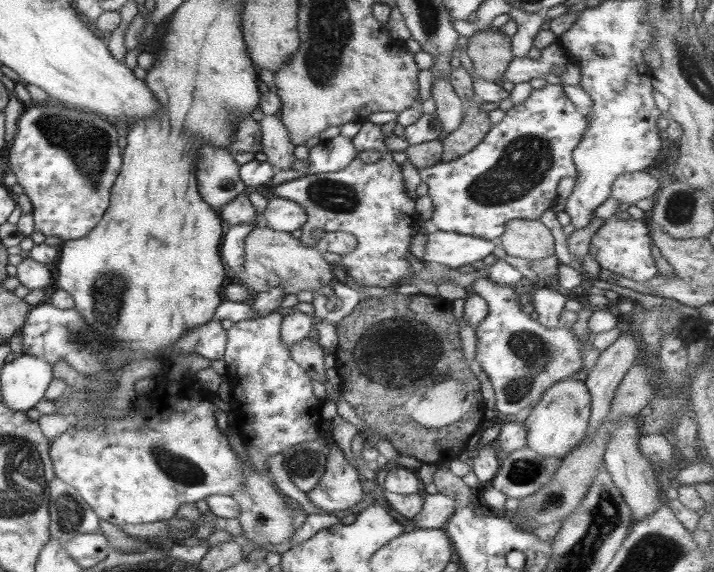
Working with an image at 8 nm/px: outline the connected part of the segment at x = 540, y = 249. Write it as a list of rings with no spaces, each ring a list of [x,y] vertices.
[[[510,220],[503,226],[500,238],[507,256],[525,258],[530,262],[553,254],[553,237],[538,220]]]

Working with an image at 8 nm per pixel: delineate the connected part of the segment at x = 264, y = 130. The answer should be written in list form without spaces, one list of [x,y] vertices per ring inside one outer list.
[[[264,116],[259,122],[259,130],[260,151],[266,156],[265,161],[275,171],[292,168],[294,146],[287,139],[287,129],[281,125],[279,116]]]

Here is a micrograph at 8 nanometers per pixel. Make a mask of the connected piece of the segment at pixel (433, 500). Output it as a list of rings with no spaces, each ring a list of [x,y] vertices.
[[[423,492],[423,506],[411,520],[417,529],[443,529],[449,514],[457,505],[455,499],[441,494]]]

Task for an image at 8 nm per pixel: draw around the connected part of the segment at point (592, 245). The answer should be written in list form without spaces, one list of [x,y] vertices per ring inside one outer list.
[[[612,216],[606,219],[590,238],[588,252],[595,259],[599,268],[606,268],[629,280],[645,283],[657,274],[655,263],[649,253],[652,245],[646,220],[621,220]]]

